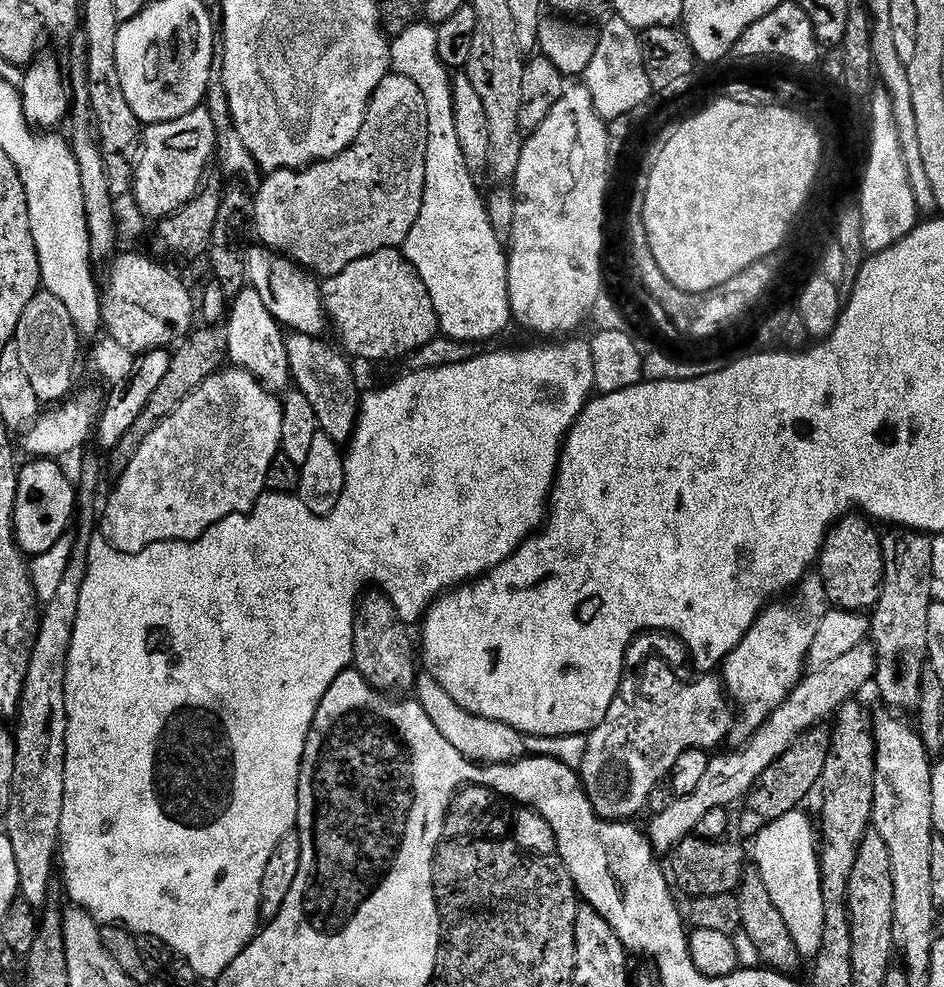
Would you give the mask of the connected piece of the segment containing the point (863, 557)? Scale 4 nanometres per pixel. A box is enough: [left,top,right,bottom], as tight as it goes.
[818,514,884,613]

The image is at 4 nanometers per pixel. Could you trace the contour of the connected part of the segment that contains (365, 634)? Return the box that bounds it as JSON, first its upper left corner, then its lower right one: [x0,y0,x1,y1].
[352,594,418,694]

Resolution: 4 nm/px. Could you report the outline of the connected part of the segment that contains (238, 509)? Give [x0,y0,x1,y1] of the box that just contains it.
[106,366,284,554]

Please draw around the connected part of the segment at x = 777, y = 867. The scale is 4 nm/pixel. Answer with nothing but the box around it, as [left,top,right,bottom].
[751,810,826,958]

